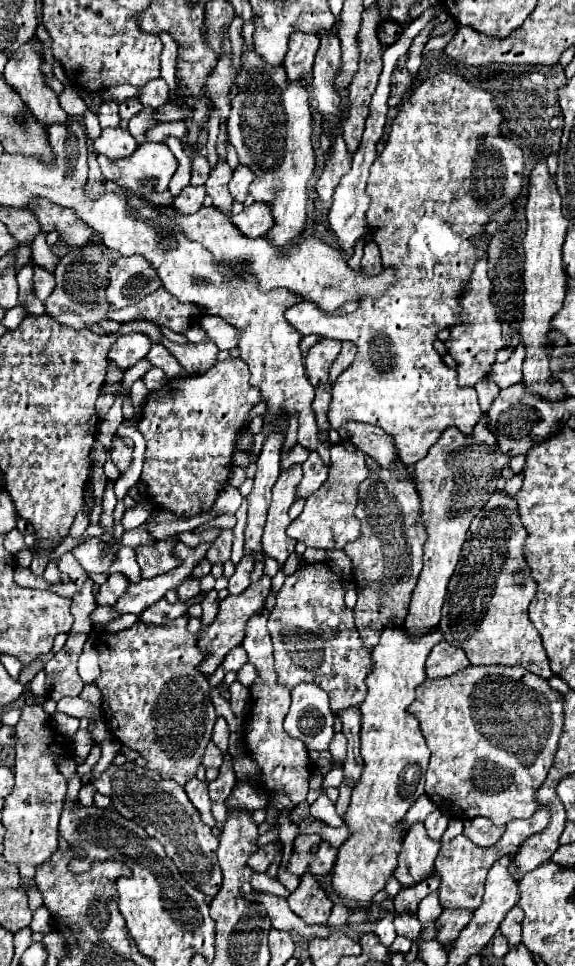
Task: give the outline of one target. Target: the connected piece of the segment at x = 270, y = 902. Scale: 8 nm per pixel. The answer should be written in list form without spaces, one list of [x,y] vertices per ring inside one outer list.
[[[258,894],[250,896],[256,902],[264,902],[266,912],[272,920],[272,926],[278,930],[296,930],[302,938],[314,938],[314,936],[328,936],[328,926],[310,926],[306,922],[300,920],[300,916],[296,916],[290,906],[288,900],[276,894]]]

